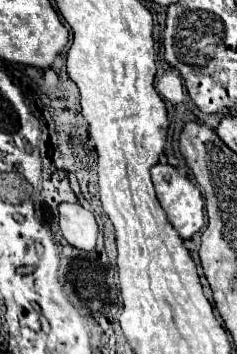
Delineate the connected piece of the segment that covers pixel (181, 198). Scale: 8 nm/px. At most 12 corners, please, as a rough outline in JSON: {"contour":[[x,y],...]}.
{"contour":[[169,163],[151,169],[169,223],[183,239],[203,227],[201,191]]}

